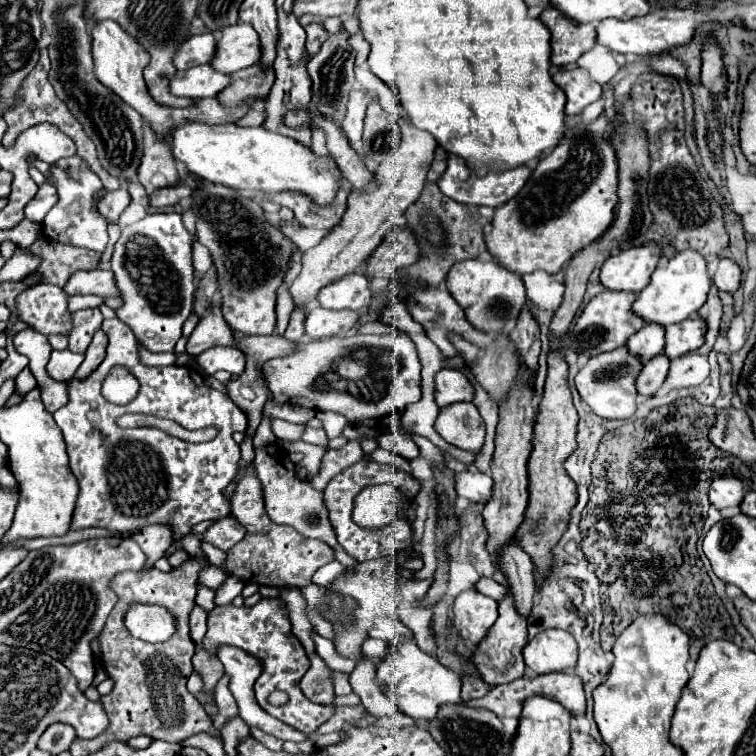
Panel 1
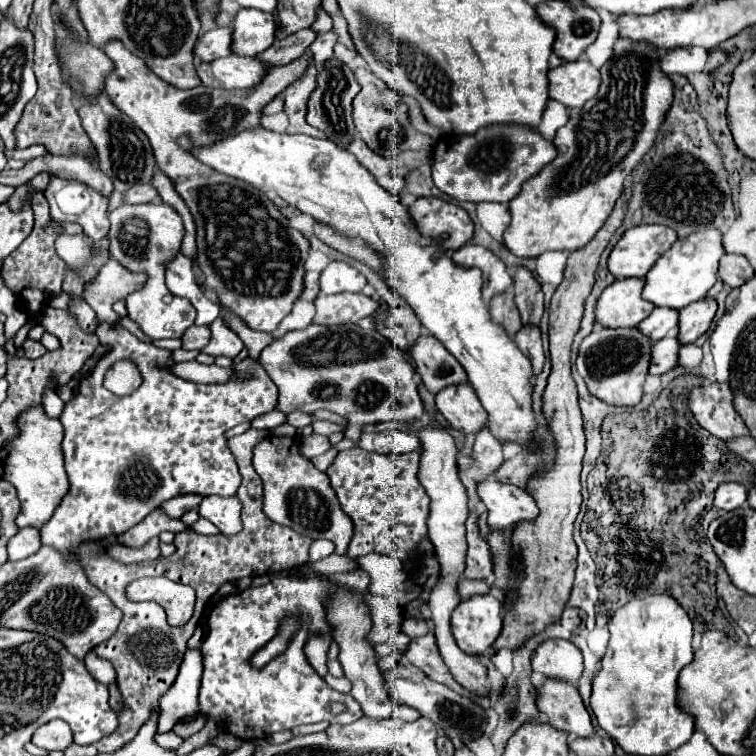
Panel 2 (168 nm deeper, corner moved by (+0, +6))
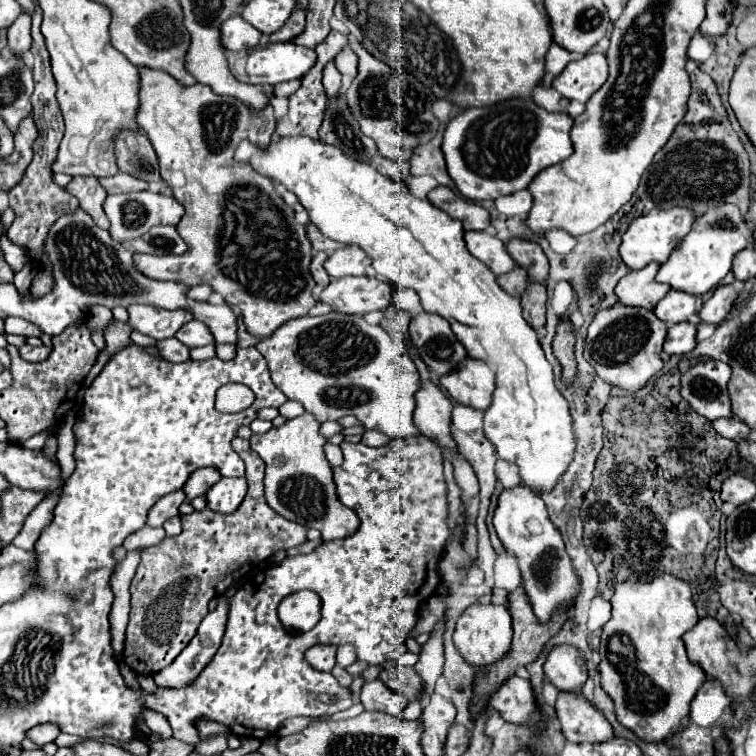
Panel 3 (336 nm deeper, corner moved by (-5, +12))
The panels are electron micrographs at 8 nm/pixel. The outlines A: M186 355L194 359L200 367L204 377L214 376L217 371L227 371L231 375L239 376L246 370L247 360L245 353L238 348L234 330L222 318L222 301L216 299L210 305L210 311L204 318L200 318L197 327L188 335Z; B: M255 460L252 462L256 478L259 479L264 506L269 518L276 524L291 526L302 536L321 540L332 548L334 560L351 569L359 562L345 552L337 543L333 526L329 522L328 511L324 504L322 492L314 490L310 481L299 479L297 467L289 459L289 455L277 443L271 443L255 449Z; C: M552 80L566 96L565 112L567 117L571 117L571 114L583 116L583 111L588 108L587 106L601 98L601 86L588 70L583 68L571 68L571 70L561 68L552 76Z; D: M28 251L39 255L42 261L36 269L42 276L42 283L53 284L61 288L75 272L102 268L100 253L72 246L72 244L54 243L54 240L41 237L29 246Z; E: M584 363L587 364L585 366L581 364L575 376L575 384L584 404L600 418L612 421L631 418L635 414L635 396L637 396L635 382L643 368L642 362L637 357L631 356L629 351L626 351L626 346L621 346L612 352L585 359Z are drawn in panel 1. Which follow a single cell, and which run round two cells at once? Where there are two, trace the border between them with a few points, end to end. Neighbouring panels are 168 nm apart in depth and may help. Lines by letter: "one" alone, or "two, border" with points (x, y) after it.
A: two, border (237, 347), (216, 345), (199, 353), (194, 359)
B: one
C: one
D: one
E: one

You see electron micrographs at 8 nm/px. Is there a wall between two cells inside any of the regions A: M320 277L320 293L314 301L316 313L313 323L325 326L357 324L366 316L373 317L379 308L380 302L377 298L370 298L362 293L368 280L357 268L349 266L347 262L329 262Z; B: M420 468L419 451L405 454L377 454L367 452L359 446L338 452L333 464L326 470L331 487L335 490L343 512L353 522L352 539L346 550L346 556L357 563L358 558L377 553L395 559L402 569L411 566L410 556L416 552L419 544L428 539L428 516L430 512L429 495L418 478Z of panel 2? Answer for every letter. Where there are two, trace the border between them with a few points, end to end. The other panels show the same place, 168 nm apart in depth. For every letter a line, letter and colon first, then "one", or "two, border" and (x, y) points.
A: two, border (361, 292), (340, 291), (331, 294), (320, 293)
B: one

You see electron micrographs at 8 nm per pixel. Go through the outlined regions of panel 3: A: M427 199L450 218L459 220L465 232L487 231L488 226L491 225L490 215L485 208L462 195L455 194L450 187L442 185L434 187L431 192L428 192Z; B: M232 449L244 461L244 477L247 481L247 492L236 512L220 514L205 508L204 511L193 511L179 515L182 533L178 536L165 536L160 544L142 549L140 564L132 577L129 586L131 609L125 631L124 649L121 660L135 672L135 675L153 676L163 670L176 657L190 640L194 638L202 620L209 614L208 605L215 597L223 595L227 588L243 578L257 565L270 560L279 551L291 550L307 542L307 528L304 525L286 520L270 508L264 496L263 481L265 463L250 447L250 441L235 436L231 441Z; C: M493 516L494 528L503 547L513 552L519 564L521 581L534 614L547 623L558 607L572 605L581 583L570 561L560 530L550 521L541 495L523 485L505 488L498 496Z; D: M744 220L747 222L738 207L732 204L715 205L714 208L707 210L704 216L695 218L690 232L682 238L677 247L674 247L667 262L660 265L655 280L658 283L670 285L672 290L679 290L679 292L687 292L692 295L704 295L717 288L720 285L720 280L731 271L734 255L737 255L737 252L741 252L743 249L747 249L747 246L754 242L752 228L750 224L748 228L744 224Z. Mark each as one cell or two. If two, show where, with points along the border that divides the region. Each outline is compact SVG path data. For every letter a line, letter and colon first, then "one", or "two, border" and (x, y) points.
A: one
B: one
C: one
D: one

